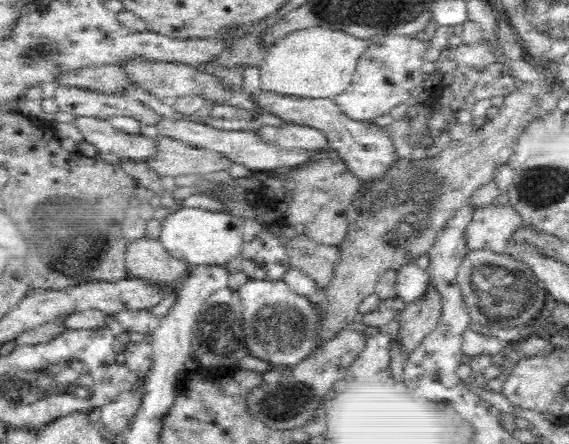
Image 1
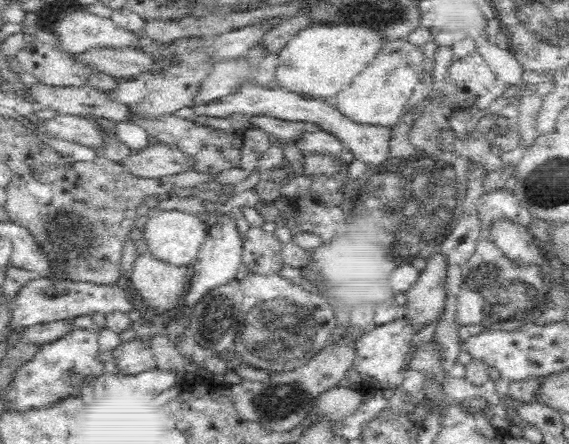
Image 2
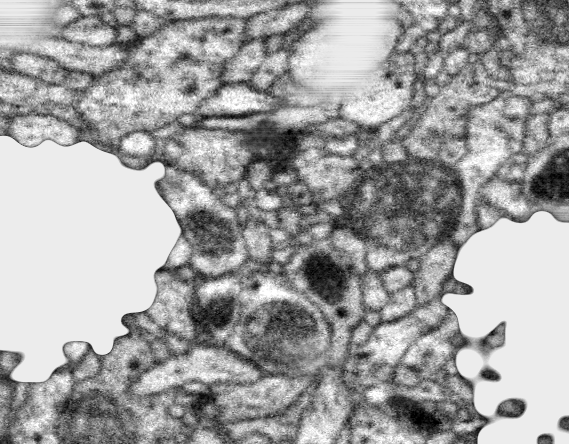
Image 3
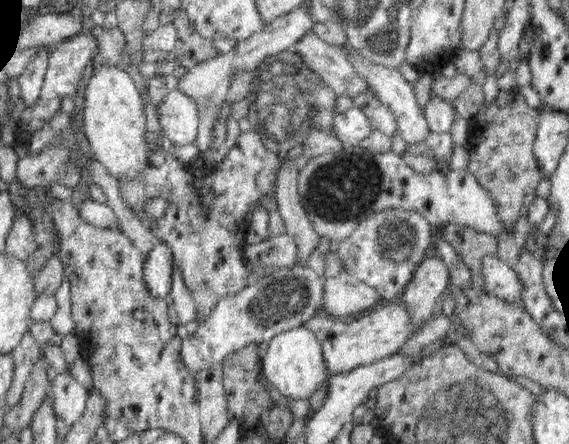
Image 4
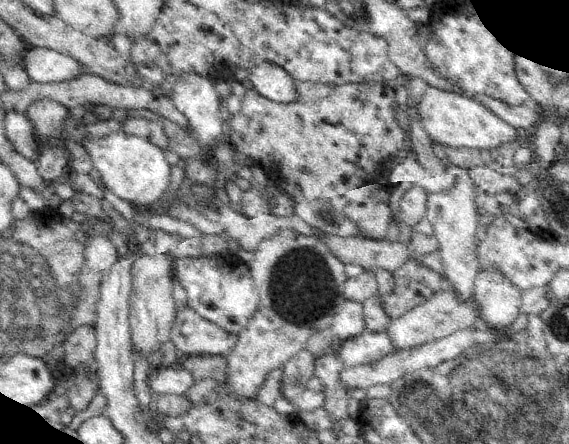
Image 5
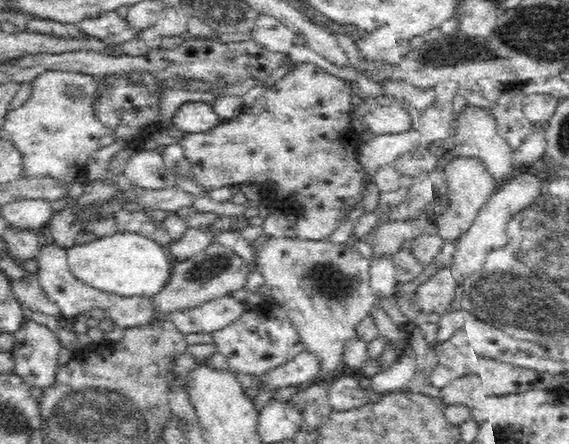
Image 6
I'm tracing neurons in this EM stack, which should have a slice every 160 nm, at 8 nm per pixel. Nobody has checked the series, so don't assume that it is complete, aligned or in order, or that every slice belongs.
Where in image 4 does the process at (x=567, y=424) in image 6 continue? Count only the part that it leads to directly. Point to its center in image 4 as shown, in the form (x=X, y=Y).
(x=509, y=43)

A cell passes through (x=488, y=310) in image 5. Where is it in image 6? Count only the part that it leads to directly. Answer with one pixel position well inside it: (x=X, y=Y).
(x=476, y=138)

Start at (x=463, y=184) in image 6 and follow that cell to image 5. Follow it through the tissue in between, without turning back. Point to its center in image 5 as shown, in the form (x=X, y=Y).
(x=442, y=316)

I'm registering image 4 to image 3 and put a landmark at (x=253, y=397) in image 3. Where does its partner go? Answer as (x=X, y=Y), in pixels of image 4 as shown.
(x=454, y=276)

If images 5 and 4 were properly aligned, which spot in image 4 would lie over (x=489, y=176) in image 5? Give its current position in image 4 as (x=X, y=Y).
(x=160, y=67)

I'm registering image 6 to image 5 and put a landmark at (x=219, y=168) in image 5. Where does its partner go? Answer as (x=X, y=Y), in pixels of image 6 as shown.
(x=211, y=216)

